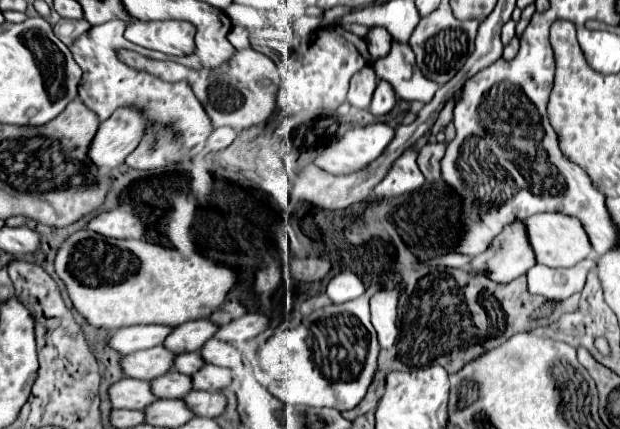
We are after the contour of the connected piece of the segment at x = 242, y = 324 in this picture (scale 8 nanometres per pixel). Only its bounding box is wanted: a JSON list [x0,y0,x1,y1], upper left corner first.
[215,313,269,343]

